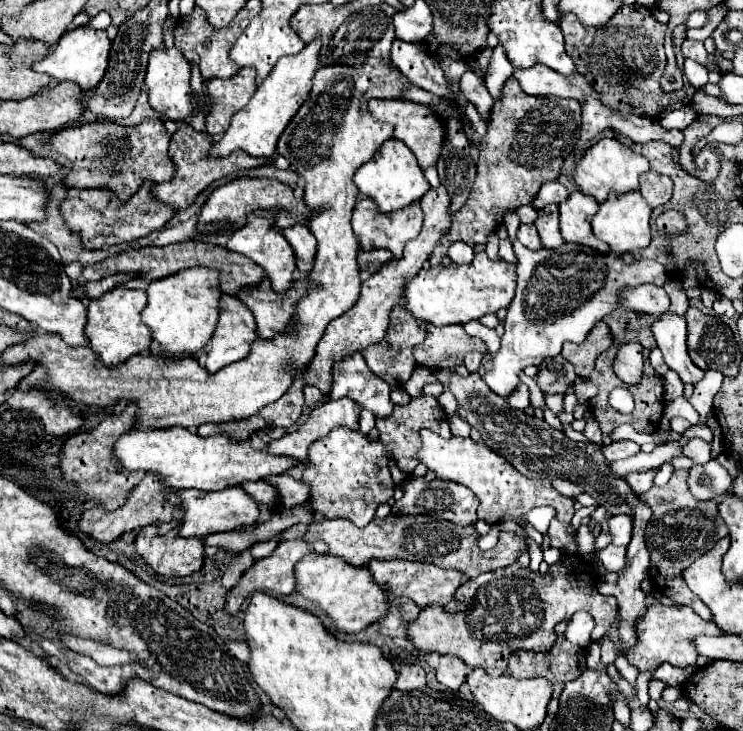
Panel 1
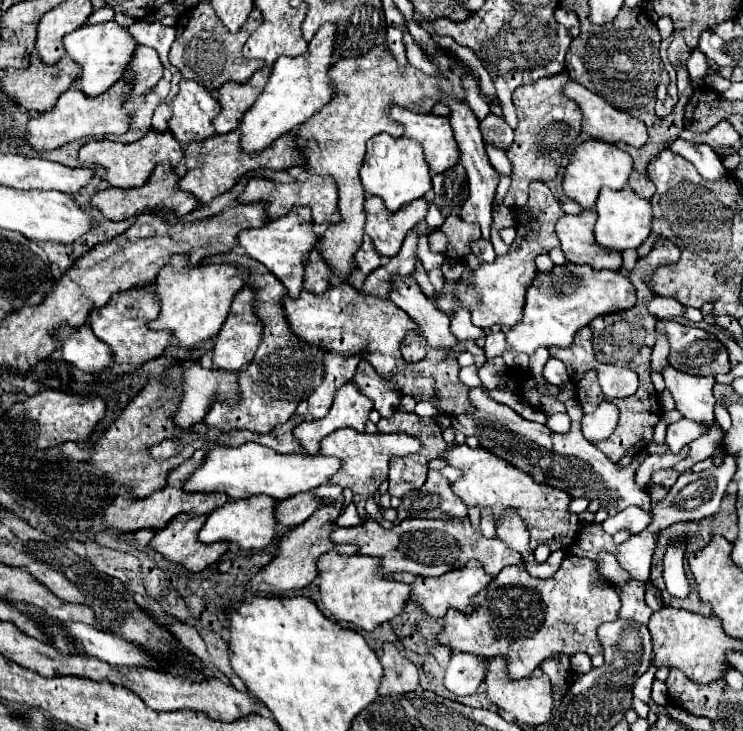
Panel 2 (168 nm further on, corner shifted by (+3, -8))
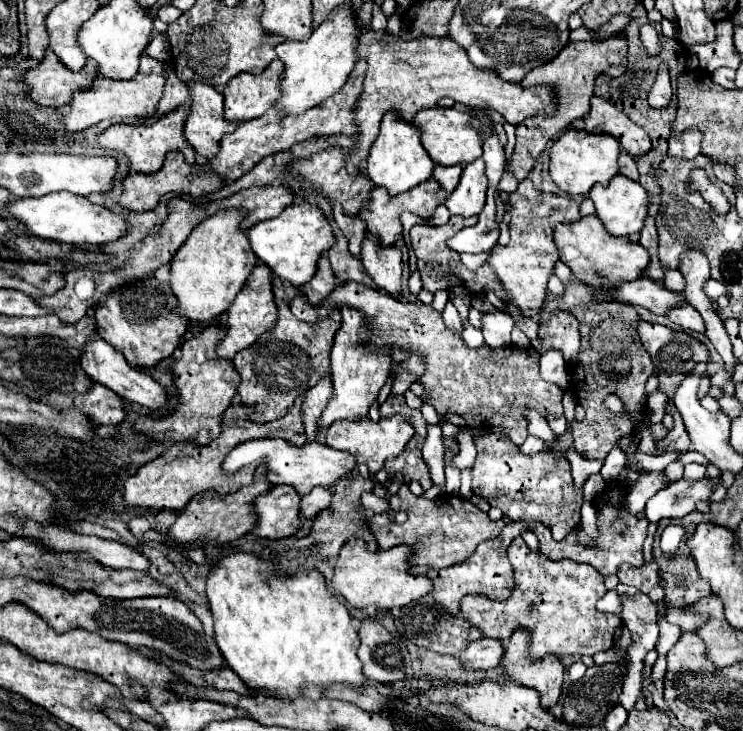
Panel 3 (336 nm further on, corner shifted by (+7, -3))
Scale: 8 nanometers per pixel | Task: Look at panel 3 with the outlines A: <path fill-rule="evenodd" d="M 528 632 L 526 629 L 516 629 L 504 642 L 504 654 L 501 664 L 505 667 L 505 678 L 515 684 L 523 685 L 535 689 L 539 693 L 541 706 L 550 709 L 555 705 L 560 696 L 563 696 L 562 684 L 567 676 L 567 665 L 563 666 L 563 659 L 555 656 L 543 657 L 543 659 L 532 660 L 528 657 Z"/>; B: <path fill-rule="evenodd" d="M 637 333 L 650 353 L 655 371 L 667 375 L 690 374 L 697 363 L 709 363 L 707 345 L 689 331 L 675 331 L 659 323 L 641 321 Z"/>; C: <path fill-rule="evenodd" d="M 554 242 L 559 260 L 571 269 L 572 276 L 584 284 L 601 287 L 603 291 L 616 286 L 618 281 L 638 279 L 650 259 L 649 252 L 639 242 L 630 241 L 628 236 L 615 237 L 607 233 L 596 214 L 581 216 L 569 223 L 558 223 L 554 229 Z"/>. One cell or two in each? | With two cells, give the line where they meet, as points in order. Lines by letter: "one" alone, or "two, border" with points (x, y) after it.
A: one
B: one
C: one

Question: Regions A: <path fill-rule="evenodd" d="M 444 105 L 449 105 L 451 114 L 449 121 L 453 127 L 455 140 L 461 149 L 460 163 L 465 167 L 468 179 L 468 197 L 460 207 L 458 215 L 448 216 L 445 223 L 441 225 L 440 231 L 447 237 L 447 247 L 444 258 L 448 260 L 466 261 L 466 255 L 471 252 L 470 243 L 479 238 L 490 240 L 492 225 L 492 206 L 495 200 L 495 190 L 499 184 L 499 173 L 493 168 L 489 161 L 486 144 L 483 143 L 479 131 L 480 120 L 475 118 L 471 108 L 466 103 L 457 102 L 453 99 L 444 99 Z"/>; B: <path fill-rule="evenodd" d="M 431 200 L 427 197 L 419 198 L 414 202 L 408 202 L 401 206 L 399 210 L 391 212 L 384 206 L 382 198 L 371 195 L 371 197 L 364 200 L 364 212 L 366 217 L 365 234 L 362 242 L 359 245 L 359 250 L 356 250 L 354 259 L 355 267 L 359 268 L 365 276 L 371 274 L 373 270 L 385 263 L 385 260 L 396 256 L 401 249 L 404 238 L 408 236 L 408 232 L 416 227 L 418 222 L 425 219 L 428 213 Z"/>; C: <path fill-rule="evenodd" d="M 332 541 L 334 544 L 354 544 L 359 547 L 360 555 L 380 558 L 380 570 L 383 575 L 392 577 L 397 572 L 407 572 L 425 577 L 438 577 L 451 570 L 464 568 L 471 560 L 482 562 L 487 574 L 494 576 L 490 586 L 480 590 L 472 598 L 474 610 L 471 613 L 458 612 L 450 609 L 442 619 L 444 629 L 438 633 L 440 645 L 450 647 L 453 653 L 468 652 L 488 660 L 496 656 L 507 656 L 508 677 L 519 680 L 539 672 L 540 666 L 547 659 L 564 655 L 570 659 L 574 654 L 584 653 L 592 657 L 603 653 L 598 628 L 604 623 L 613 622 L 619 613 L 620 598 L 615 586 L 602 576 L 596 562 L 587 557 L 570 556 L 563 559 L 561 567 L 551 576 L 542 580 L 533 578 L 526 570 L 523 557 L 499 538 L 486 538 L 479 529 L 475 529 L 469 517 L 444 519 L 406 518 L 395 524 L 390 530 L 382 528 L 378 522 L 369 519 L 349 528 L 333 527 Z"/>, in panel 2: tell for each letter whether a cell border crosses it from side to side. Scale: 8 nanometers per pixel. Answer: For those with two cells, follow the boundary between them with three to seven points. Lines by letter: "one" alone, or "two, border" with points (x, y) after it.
A: two, border (458, 214), (464, 222), (475, 222), (479, 226), (482, 236)
B: two, border (366, 233), (376, 252), (384, 260)
C: two, border (522, 561), (505, 565), (495, 577)

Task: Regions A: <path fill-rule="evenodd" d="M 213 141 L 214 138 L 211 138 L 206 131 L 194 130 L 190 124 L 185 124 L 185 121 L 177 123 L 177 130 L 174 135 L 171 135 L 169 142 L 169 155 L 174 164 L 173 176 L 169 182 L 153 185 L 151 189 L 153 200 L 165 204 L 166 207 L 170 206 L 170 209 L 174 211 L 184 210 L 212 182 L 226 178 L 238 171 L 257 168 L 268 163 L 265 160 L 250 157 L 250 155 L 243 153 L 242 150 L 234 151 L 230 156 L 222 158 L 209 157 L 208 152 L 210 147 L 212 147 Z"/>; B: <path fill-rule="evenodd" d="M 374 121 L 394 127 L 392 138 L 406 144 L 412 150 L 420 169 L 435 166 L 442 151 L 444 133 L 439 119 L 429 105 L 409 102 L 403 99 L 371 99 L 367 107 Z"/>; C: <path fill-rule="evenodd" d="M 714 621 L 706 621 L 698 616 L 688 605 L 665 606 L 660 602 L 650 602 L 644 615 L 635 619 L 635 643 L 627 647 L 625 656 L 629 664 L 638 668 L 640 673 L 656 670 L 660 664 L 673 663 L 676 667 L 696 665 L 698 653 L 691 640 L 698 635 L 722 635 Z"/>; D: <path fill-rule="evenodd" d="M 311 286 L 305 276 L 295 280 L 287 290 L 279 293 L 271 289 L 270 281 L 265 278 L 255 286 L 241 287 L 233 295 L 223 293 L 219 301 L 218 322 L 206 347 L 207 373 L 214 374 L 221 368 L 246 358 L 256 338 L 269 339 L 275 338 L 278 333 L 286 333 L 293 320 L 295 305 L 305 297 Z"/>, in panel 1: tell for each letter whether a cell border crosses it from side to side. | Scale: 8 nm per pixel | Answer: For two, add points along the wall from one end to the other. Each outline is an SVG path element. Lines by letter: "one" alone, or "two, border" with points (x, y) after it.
A: one
B: one
C: one
D: two, border (233, 294), (248, 308), (253, 316), (257, 337)

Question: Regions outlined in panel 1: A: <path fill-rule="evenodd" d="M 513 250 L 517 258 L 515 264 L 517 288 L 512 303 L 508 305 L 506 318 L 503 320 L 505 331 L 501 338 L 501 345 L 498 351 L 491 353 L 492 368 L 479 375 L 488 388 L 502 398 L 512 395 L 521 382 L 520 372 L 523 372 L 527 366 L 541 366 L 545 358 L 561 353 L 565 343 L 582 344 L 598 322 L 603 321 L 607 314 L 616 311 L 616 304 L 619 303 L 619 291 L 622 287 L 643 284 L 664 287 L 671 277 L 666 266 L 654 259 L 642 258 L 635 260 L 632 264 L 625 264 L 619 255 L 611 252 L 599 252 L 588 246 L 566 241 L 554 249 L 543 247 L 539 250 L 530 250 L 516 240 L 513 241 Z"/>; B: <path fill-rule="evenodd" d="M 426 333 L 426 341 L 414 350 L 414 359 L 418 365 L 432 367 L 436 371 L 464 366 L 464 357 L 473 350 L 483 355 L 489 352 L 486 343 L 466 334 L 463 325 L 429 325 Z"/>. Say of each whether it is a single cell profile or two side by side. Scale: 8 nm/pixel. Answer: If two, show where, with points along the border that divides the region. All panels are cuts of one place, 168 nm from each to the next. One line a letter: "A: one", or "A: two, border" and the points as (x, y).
A: one
B: one

